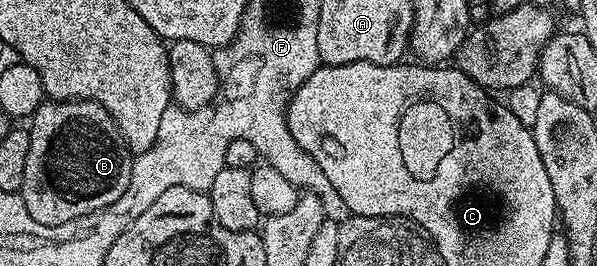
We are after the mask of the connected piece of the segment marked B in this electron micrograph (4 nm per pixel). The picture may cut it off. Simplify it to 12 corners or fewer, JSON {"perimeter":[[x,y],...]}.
{"perimeter":[[96,101],[29,117],[20,195],[48,226],[112,206],[134,156]]}

